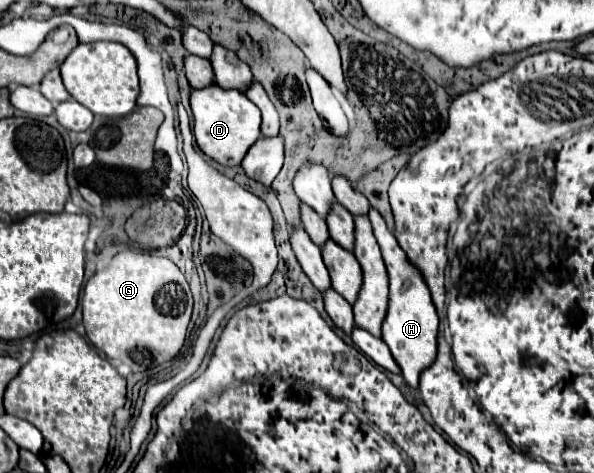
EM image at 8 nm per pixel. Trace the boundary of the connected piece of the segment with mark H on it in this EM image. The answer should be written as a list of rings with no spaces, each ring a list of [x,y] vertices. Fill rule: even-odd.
[[[370,209],[368,219],[374,227],[374,237],[382,249],[382,257],[384,257],[388,277],[390,277],[390,303],[388,303],[388,315],[386,315],[384,327],[382,327],[382,339],[388,343],[396,363],[402,369],[406,383],[412,389],[416,389],[420,373],[426,367],[430,367],[430,363],[434,363],[434,359],[436,359],[436,347],[438,347],[438,343],[436,343],[436,337],[438,337],[436,307],[432,303],[430,289],[426,285],[422,273],[418,271],[416,265],[412,265],[408,261],[408,257],[400,249],[396,237],[388,231],[382,215],[376,213],[374,209]]]

